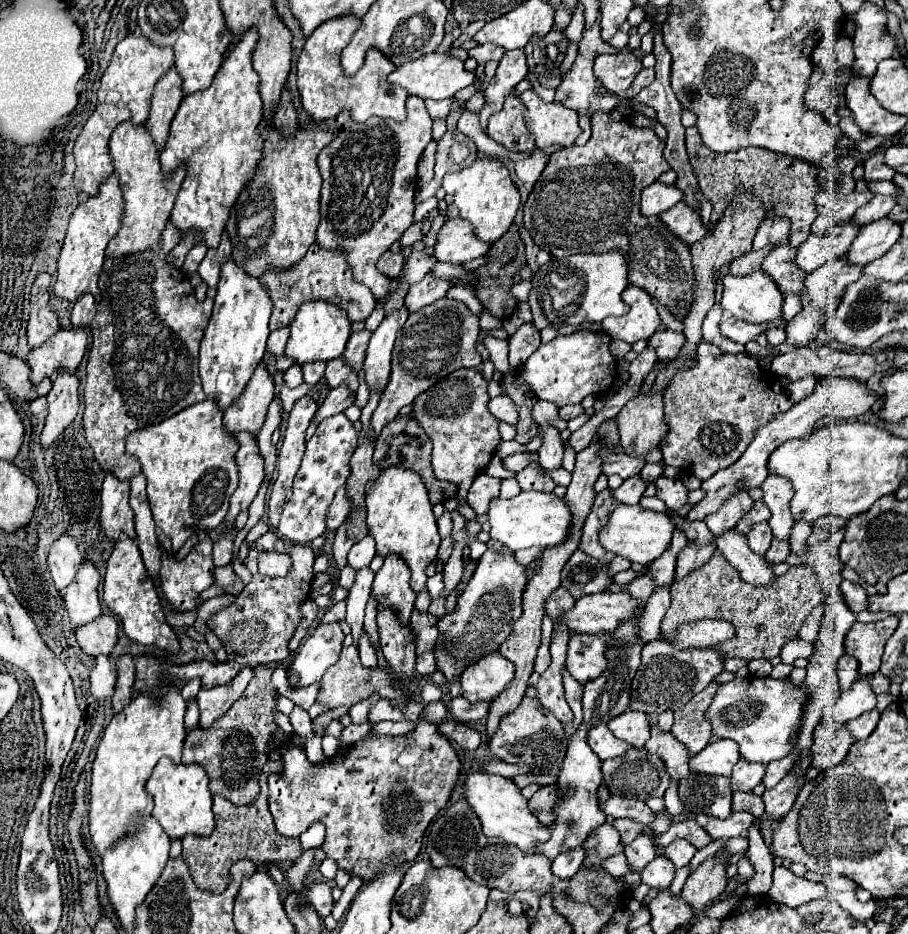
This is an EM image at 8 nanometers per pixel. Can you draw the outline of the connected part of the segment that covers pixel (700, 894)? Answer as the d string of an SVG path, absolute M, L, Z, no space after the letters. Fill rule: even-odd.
M721 847L715 855L707 857L685 881L681 897L687 899L695 911L703 911L725 891L729 857L731 853Z

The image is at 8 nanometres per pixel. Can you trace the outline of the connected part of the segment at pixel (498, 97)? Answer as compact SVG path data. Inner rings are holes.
M505 51L505 55L499 61L497 73L489 81L485 89L485 105L479 113L479 121L482 129L486 132L488 119L491 115L499 112L503 107L503 101L507 93L527 75L527 63L525 63L525 51Z

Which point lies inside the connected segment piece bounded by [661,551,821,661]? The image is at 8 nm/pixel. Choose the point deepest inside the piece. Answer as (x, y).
(766, 618)

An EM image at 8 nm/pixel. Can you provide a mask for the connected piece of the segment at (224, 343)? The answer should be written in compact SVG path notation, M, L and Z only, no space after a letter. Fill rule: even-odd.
M227 259L221 265L221 279L217 285L213 315L205 329L199 353L199 375L203 381L203 391L211 397L217 397L221 411L225 411L227 405L231 405L231 401L241 395L257 363L265 355L271 307L273 303L269 291L259 285L257 277L247 275L245 269L239 267L233 259Z

